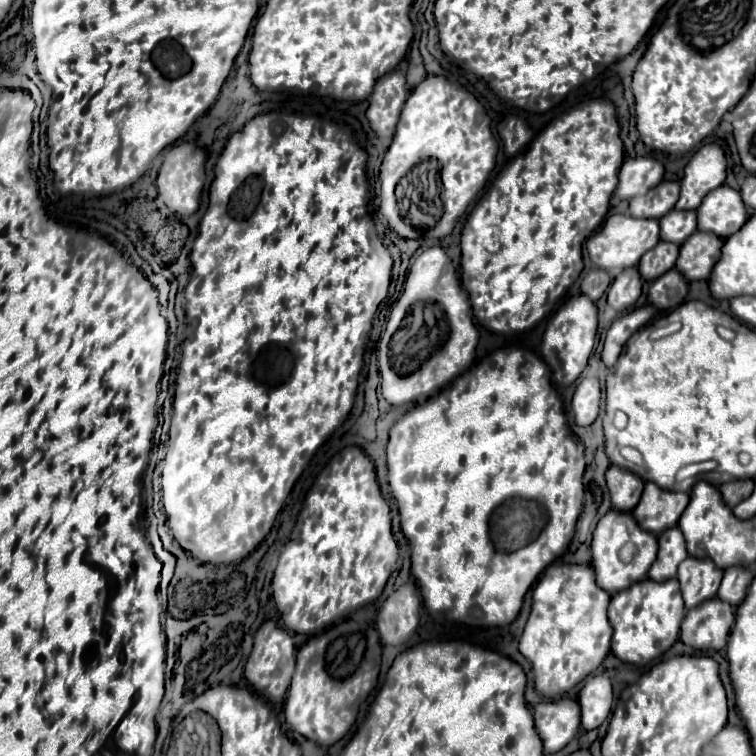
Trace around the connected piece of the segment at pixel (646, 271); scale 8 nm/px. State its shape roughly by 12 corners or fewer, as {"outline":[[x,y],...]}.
{"outline":[[659,241],[639,261],[643,279],[653,281],[669,271],[679,245]]}

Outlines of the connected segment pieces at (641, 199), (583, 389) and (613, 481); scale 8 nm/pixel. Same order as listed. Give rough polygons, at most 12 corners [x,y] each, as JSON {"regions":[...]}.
{"regions":[[[661,181],[629,201],[633,217],[659,219],[679,199],[677,181]],[[585,377],[573,395],[577,425],[591,425],[601,411],[599,379]],[[611,465],[613,509],[633,511],[643,493],[635,473]]]}

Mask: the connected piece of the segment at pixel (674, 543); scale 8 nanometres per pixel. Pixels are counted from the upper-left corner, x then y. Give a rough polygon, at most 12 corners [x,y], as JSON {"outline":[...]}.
{"outline":[[679,527],[659,533],[657,561],[647,577],[673,579],[687,557]]}

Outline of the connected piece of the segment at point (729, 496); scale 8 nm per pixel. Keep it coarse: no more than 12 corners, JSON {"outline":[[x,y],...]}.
{"outline":[[733,479],[719,491],[729,507],[753,493],[753,479]]}

